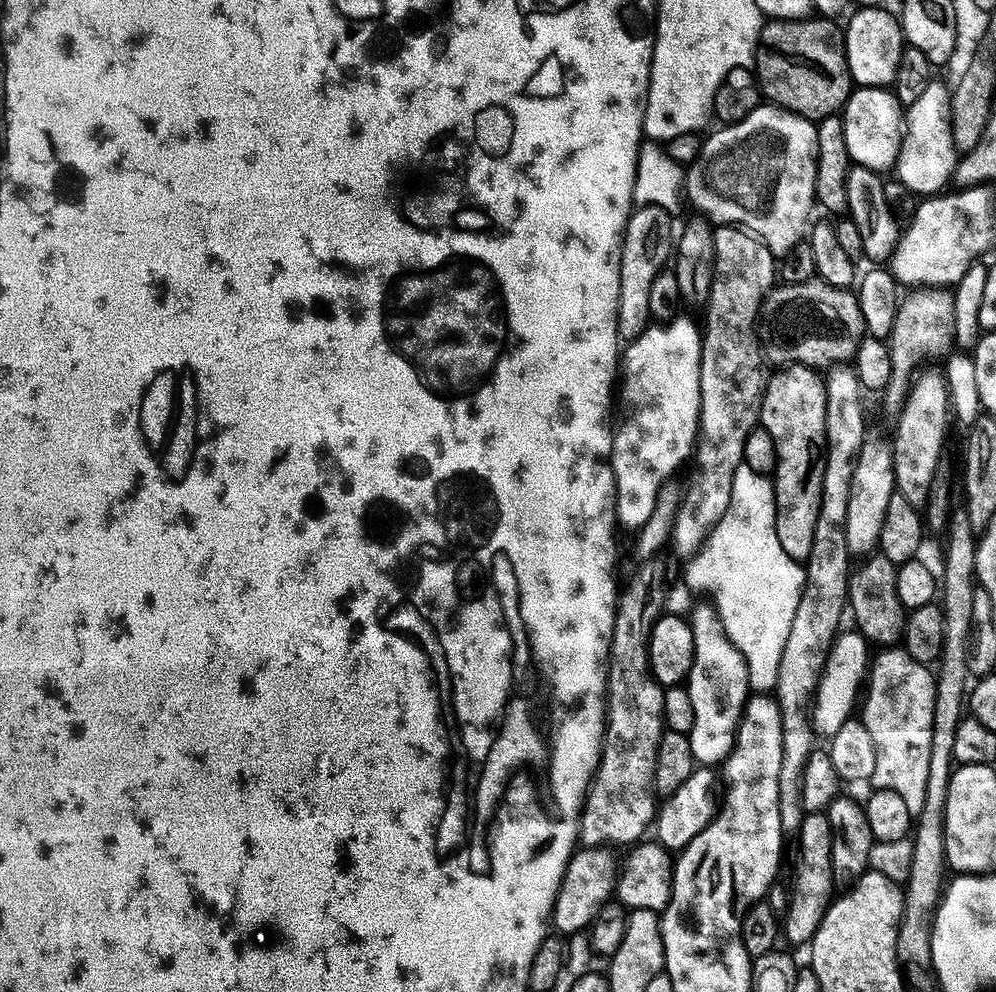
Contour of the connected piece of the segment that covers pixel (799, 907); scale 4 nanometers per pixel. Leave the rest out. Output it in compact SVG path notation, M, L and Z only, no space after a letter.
M810 812L800 823L799 832L795 833L796 840L796 877L792 884L796 893L788 904L788 909L782 912L782 936L792 944L807 945L812 935L818 930L822 918L826 914L828 905L834 899L834 885L832 883L832 863L830 862L830 822L824 812Z

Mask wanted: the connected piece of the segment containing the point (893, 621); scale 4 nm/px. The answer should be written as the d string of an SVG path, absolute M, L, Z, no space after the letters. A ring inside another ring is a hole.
M872 555L869 560L864 560L857 568L855 565L851 569L848 578L848 608L850 616L856 619L855 631L865 640L876 646L892 646L903 637L906 619L906 609L902 602L898 602L896 593L897 565L885 556Z

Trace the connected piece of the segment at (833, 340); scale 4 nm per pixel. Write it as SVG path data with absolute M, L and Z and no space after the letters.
M819 278L773 287L762 302L760 317L756 320L760 351L769 365L776 364L772 366L807 364L824 370L835 362L851 361L865 335L855 291L835 288Z

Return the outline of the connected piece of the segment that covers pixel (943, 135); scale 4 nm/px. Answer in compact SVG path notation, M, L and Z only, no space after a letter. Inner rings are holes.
M933 78L926 86L926 90L922 90L922 95L914 103L907 105L904 117L904 136L900 139L900 149L894 165L894 176L906 187L909 193L920 198L927 198L933 194L943 193L949 187L949 185L947 186L948 179L950 181L953 179L957 163L958 153L956 143L952 138L952 97L950 89L944 82Z

